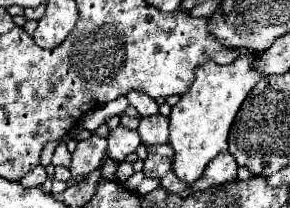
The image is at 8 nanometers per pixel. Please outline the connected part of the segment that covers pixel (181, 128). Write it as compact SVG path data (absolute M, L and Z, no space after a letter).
M246 48L238 50L240 56L226 66L216 62L206 62L196 68L194 82L188 92L180 96L180 102L172 106L170 114L170 146L174 150L174 174L186 184L192 186L204 172L206 164L228 148L228 132L234 122L234 116L254 88L256 82L262 80L262 74L252 70L252 62L258 56Z

